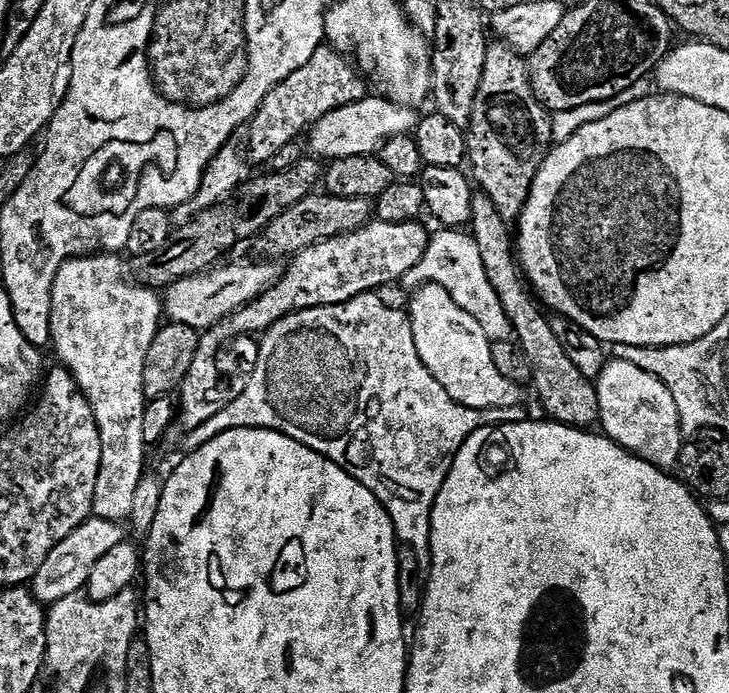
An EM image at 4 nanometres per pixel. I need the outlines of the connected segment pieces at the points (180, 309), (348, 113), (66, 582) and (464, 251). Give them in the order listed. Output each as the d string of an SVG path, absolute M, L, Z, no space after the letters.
M260 262L264 264L228 264L217 266L211 271L202 272L199 276L182 278L174 282L162 296L162 312L171 323L190 326L197 330L213 328L218 322L222 322L230 314L234 314L240 308L244 308L252 300L257 300L261 294L271 288L282 275L282 268L276 262Z
M369 94L350 106L335 108L333 112L326 114L326 118L312 125L306 136L309 144L307 147L311 155L324 162L351 156L371 156L379 153L386 141L395 136L407 136L415 129L418 116L412 112L415 111L411 107L394 104L379 94Z
M90 518L78 530L74 530L42 562L42 566L36 571L30 581L30 591L36 597L36 601L42 605L49 606L66 598L68 594L81 591L87 585L90 578L90 570L94 570L95 564L110 554L114 546L125 543L126 532L119 523L114 520L97 520Z
M440 230L437 236L435 233L428 241L428 249L422 262L418 262L418 266L414 266L414 270L410 270L404 275L403 283L412 284L411 286L421 284L442 286L442 290L446 290L446 294L450 294L450 298L454 298L457 306L466 310L466 314L470 314L470 318L474 318L474 322L478 322L478 326L482 326L482 330L486 330L488 339L493 342L507 340L513 335L510 322L506 318L506 310L502 310L502 304L498 302L498 294L494 294L494 288L490 286L490 280L486 278L486 266L482 266L482 253L478 250L476 237L467 231Z

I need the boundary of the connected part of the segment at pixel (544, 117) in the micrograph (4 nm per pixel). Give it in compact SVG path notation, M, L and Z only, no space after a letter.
M496 42L489 47L486 54L486 70L482 76L482 86L478 88L478 98L474 98L474 114L472 115L472 123L468 125L466 129L466 135L468 137L468 154L466 157L467 167L472 167L470 171L471 179L474 181L475 187L479 189L483 195L490 198L490 202L494 202L494 206L498 206L498 214L502 214L502 218L509 222L519 221L522 210L526 206L526 202L530 198L530 190L532 189L532 183L534 178L538 174L538 170L542 166L542 162L548 157L549 152L554 147L554 139L552 140L552 120L548 109L543 108L538 102L538 98L534 94L532 89L532 83L528 77L528 61L521 53L516 49L508 47L503 42Z

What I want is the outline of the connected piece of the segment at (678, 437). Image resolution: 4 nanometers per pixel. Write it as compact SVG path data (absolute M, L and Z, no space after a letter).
M615 358L604 365L602 374L595 380L598 394L598 421L603 435L613 440L619 448L625 448L638 458L650 462L655 468L672 470L679 465L680 452L686 443L686 433L680 426L678 406L674 406L674 394L654 374Z

